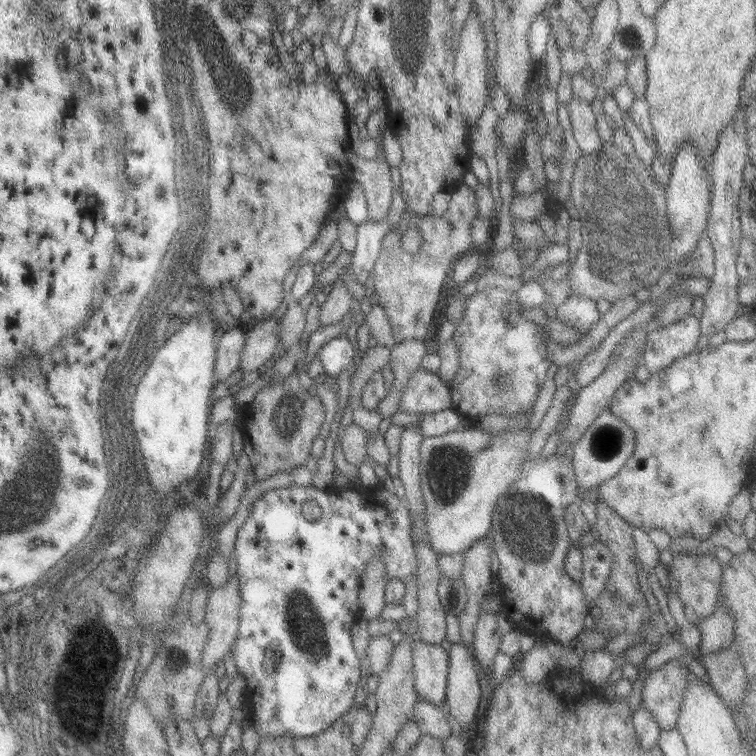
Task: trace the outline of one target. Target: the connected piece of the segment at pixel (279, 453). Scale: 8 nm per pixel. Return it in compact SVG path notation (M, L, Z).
M290 373L287 378L281 379L275 385L267 385L259 389L253 400L243 406L241 436L243 452L247 454L253 482L273 476L277 472L289 472L294 466L305 464L309 458L313 439L318 436L319 429L324 421L324 408L316 395L311 395L307 389L297 381L297 374Z

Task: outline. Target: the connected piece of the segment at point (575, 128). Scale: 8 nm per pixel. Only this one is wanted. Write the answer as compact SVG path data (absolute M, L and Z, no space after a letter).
M572 96L565 104L569 112L573 138L581 151L581 163L586 164L586 156L591 152L597 152L599 147L603 146L595 131L595 116L591 112L590 104L577 97Z

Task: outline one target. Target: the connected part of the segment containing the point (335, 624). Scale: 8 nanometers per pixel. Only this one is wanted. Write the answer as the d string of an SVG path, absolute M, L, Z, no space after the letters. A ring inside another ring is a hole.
M381 483L370 492L355 488L322 491L311 485L293 484L265 491L253 502L234 542L241 604L237 610L237 636L230 652L245 681L251 724L260 740L315 736L352 707L360 670L349 629L357 618L361 571L381 552L380 562L387 581L405 583L416 576L414 550L406 503L383 489ZM307 499L316 500L320 508L319 518L312 521L301 515L301 505Z

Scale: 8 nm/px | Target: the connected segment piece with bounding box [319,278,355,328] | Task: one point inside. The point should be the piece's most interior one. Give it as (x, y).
(338, 302)

